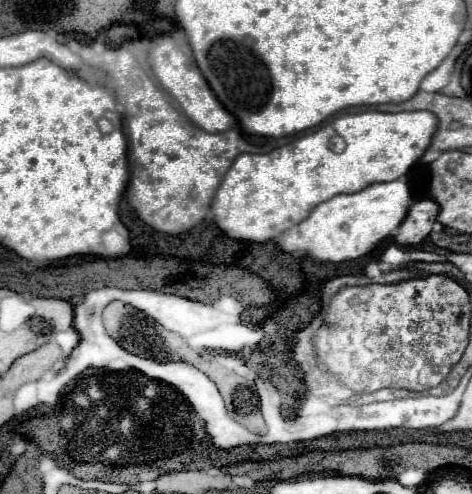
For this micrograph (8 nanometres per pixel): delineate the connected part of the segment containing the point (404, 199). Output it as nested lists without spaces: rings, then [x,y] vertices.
[[[403,180],[377,182],[355,194],[339,194],[319,204],[301,224],[293,226],[277,238],[281,250],[296,257],[313,256],[319,262],[347,262],[357,260],[385,238],[389,238],[405,220],[413,204],[411,186]]]

